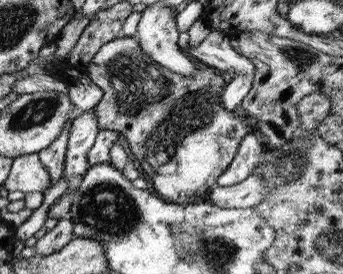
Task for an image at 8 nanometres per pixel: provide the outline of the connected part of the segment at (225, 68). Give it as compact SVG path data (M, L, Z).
M214 30L198 47L188 48L185 52L194 61L219 71L227 82L236 75L254 75L255 65L236 52L230 46L230 41L231 38L226 37L223 32Z

